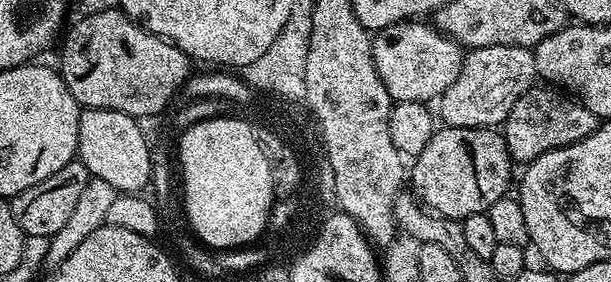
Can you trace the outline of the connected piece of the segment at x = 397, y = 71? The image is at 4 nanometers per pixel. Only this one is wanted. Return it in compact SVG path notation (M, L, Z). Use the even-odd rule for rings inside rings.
M403 20L397 22L388 28L377 31L373 35L372 41L376 72L380 72L380 80L384 84L384 88L388 88L390 97L394 102L433 103L441 98L443 92L452 85L452 80L456 80L456 76L460 76L460 68L464 57L463 47L446 34L441 34L429 21Z

